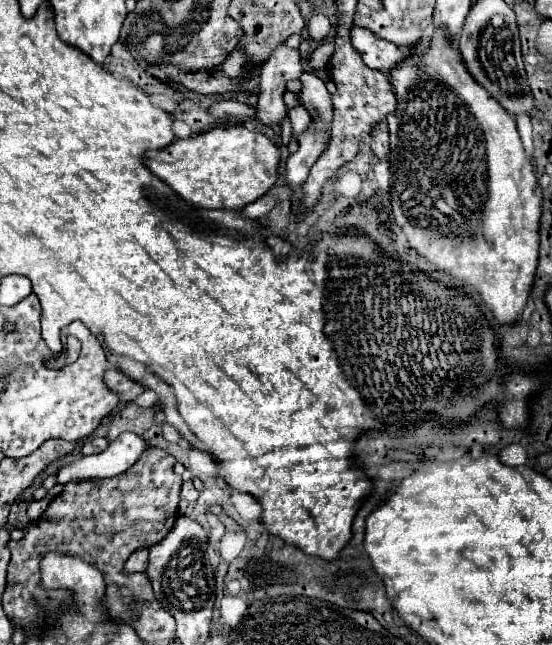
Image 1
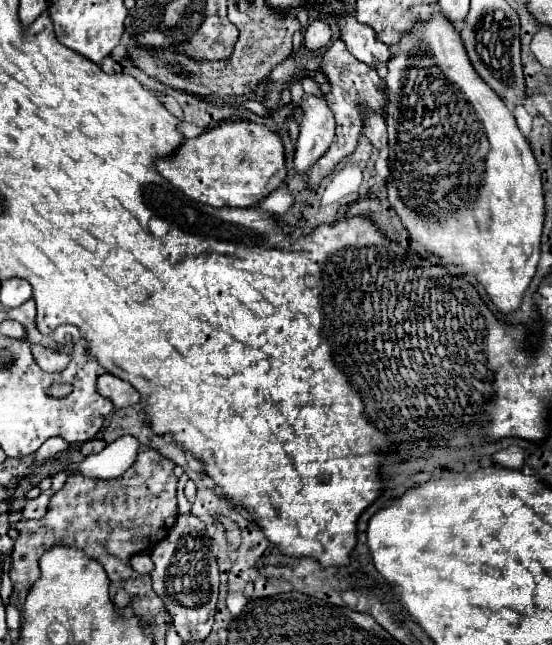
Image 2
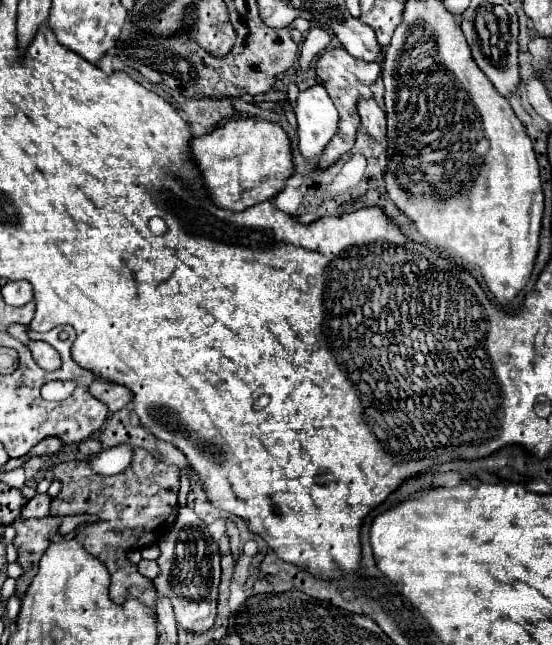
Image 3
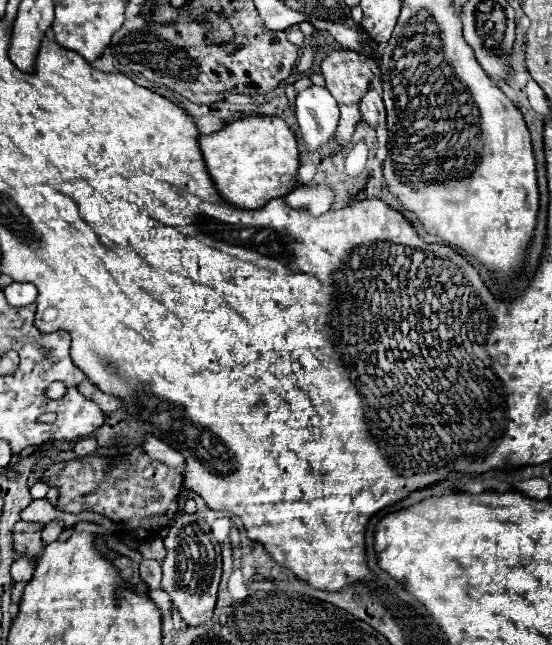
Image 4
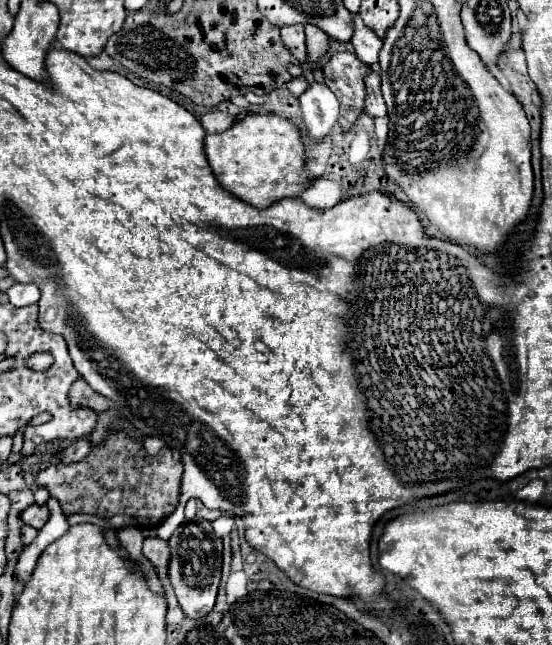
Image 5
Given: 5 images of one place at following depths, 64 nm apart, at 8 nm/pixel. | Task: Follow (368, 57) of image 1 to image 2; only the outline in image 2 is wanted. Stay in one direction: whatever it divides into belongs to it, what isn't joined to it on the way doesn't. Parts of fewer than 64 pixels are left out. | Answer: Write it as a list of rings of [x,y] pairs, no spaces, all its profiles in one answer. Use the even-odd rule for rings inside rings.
[[[338,16],[338,28],[342,34],[340,38],[346,42],[350,52],[354,52],[354,56],[368,64],[370,68],[380,68],[390,62],[392,58],[390,46],[376,40],[376,34],[370,26],[360,24],[354,16],[346,18]]]

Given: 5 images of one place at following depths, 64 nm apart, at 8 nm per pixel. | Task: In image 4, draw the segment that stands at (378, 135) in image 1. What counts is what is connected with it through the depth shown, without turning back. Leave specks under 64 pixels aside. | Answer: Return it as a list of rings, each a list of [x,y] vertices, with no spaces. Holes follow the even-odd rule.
[[[370,88],[370,92],[362,98],[360,102],[360,112],[362,112],[362,120],[370,126],[370,128],[386,128],[386,108],[382,98]]]

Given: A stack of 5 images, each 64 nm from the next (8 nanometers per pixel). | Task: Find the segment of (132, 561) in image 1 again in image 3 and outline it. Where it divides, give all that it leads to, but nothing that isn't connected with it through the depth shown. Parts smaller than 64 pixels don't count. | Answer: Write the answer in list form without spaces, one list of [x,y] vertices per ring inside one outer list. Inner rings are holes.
[[[140,560],[140,562],[138,562],[138,572],[140,572],[142,576],[154,580],[156,574],[158,574],[158,564],[156,564],[156,560]]]

